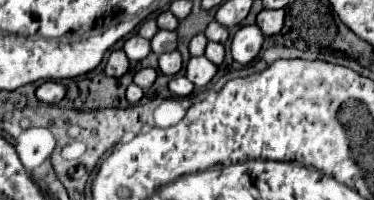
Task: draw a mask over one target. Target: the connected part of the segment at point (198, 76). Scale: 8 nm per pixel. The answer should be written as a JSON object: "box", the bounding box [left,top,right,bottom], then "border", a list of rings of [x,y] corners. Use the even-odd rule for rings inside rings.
{"box":[186,56,216,88],"border":[[[206,56],[190,58],[190,62],[186,66],[186,78],[198,88],[206,86],[214,74],[216,74],[216,66]]]}

